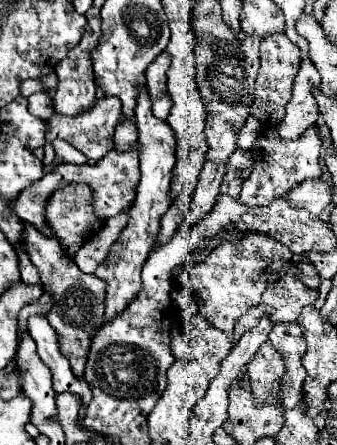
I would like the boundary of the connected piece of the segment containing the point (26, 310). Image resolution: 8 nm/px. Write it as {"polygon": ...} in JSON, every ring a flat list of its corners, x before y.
{"polygon":[[43,291,37,301,27,303,27,305,21,309,19,319,17,319,17,321,19,321,19,325,17,325,17,337,21,339,21,335,27,333,27,319,29,319,31,315,47,315,47,313,51,311,51,307,53,307,53,295,47,293,47,291]]}

